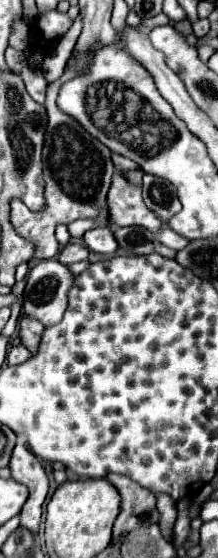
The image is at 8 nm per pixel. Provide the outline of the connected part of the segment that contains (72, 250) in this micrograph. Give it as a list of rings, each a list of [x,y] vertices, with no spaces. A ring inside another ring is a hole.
[[[70,243],[66,245],[60,255],[58,255],[60,263],[64,265],[70,265],[70,263],[76,263],[76,261],[88,261],[88,249],[84,245],[76,245],[76,243]]]

